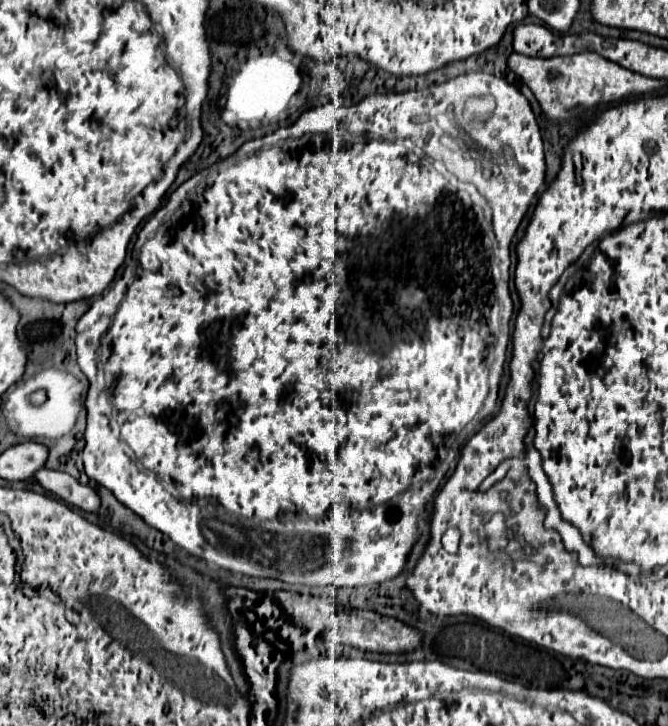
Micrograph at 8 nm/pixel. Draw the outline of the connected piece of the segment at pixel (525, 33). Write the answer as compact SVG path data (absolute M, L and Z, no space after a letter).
M518 25L514 29L514 51L528 57L546 57L546 33L544 25Z

